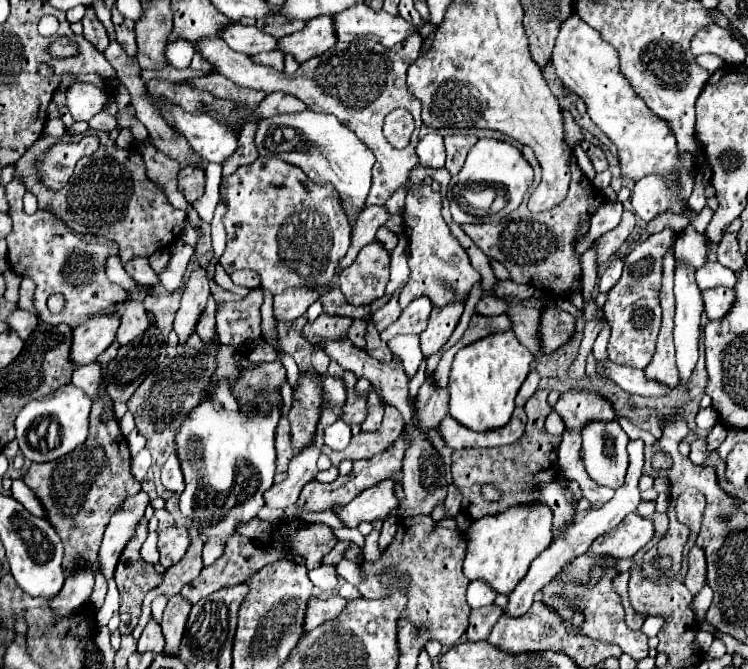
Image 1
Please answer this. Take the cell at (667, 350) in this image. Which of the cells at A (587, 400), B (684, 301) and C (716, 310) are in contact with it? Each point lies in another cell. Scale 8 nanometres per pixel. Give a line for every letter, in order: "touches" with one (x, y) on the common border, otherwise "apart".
A: apart
B: touches (673, 325)
C: apart

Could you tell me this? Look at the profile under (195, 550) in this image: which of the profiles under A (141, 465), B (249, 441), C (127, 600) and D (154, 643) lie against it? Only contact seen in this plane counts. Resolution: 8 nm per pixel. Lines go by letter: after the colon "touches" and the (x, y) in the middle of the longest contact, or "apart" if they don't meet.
A: apart
B: touches (201, 554)
C: touches (142, 603)
D: touches (144, 627)

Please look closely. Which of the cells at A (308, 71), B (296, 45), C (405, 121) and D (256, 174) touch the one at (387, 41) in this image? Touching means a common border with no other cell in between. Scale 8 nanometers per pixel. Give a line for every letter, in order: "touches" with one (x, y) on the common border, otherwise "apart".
A: touches (378, 41)
B: touches (335, 28)
C: apart
D: apart

